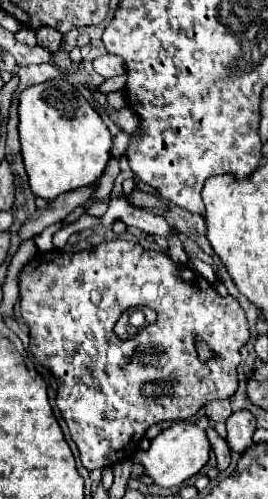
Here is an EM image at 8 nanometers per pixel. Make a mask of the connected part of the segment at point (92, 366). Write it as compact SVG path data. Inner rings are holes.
M127 240L101 242L93 252L39 252L21 272L19 288L21 316L31 334L29 350L59 382L57 406L79 448L81 464L87 470L103 470L131 458L139 450L139 440L147 428L167 420L189 420L205 404L229 400L239 388L239 348L249 340L245 312L233 296L219 296L199 272L175 264L169 254L145 250ZM145 284L151 284L151 296L143 294ZM137 306L155 310L157 320L145 326L131 342L125 342L113 328L125 310ZM195 338L201 338L213 350L215 356L209 362L199 360Z

